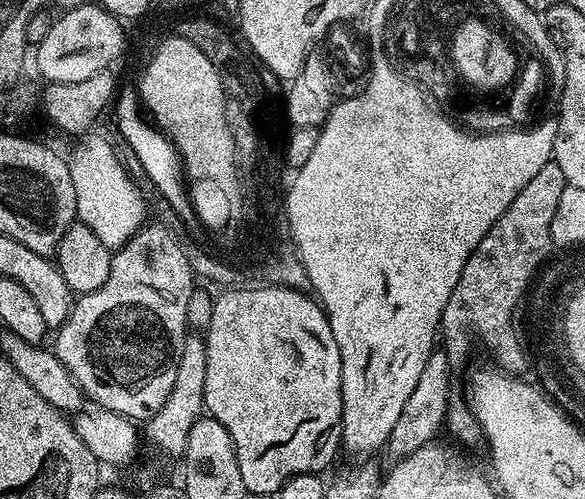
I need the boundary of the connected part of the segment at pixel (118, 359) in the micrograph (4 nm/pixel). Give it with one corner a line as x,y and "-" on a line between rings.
144,224
140,226
139,231
137,231
133,237
128,240
127,243
125,243
123,246
118,247
112,253
111,255
111,267
109,268
109,280
105,280
105,284
101,284
101,288
97,288
97,292
89,292
88,294
80,294
78,297
74,299
73,305
71,307
71,311
69,312
69,316
65,320
65,324
61,324
58,326
58,328
54,331
55,334
55,343
53,343
53,349
55,351
55,355
57,356
57,360
61,360
61,364
65,364
65,368
67,371
73,376
73,380
77,385
81,387
81,389
84,392
84,395
88,399
91,398
96,407
105,409
105,410
112,410
113,412
117,412
121,416
125,416
126,418
130,418
132,420
148,420
149,418
153,417
155,413
158,412
158,410
161,408
162,405
165,404
165,400
168,399
169,394
173,390
174,386
174,380
177,377
177,370
178,370
178,360
181,358
181,352
182,352
182,346
185,344
185,340
187,338
187,335
189,333
189,323
187,321
187,309
189,308
189,300
191,299
192,294
196,293
197,286
197,277
194,271
191,270
190,264
186,259
185,252
183,251
183,247
181,245
180,239
175,239
174,236
176,236
170,229
167,229
160,224
153,224
153,226
150,226
150,224

